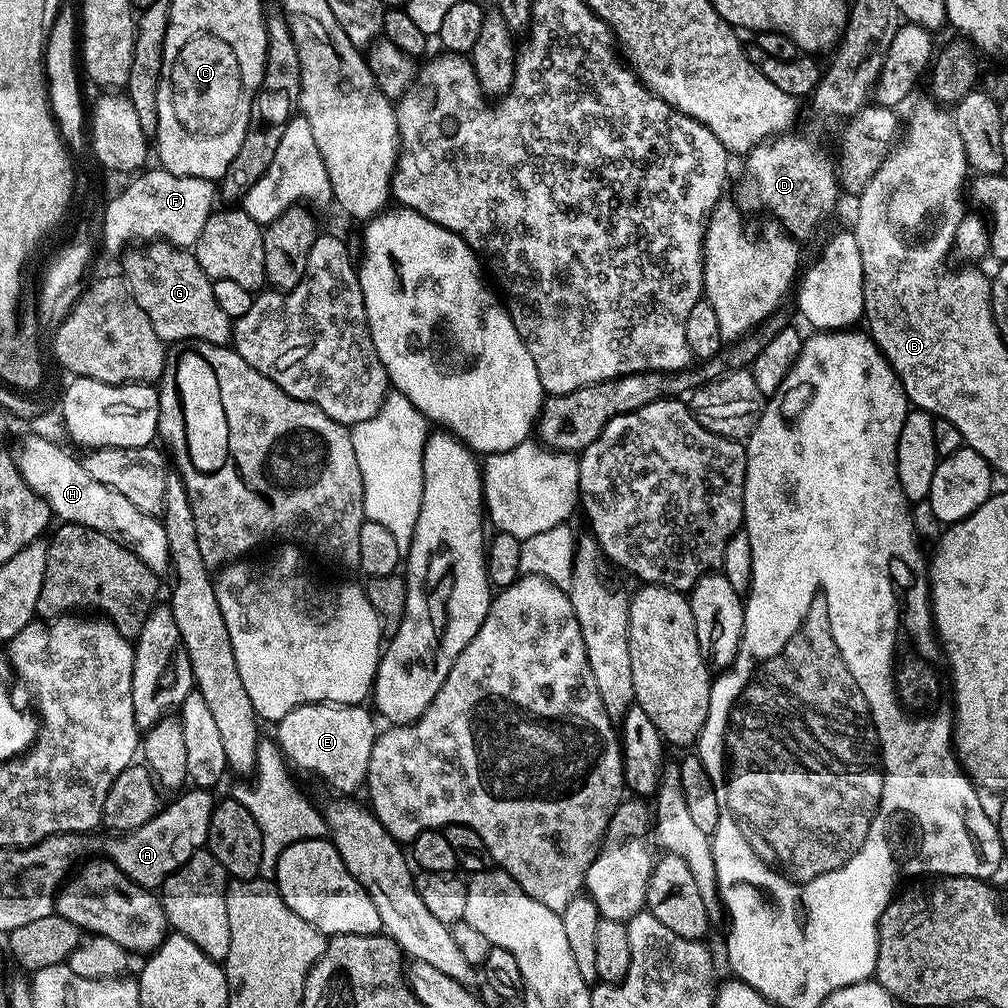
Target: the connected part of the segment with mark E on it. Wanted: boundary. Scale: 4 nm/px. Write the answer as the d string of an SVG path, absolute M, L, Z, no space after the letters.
M303 704L290 710L290 714L286 714L286 718L282 718L275 725L274 739L280 745L285 761L297 773L309 772L310 775L317 776L322 783L329 784L336 794L356 794L352 792L359 788L361 791L365 787L370 766L370 750L374 750L378 735L378 727L372 721L373 713L368 713L366 709L367 707L355 704Z

